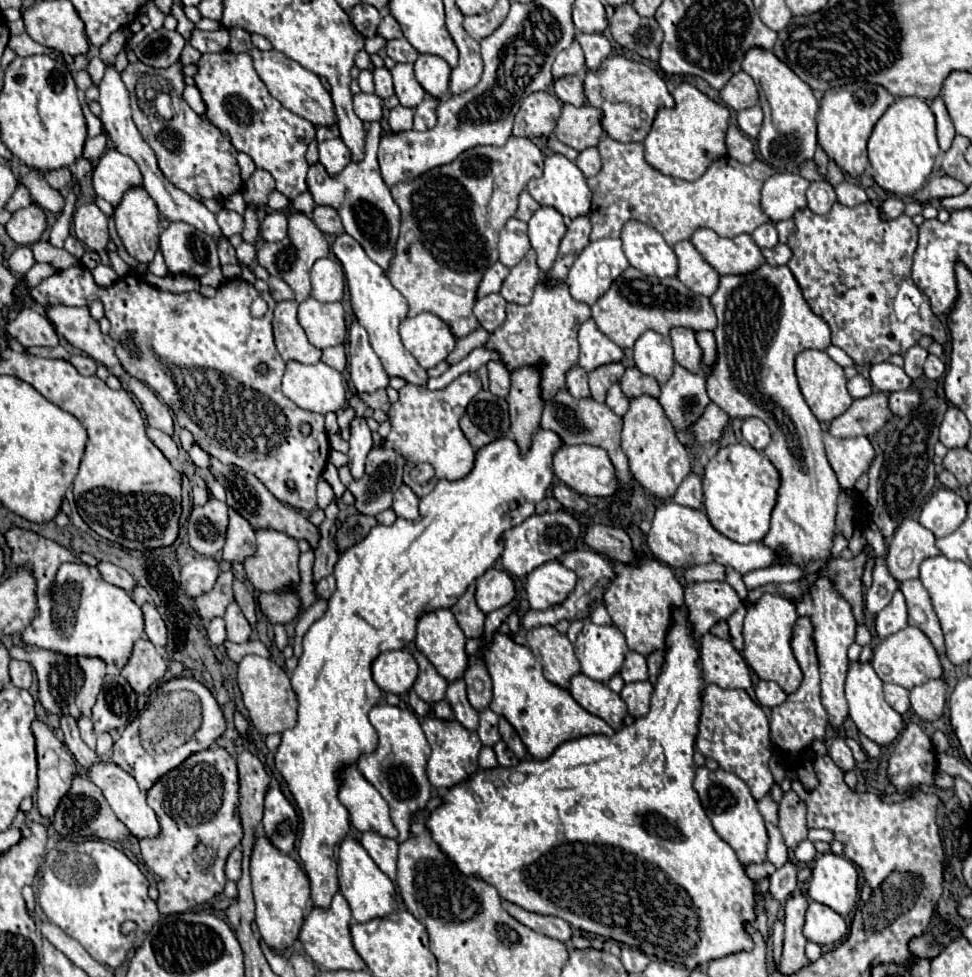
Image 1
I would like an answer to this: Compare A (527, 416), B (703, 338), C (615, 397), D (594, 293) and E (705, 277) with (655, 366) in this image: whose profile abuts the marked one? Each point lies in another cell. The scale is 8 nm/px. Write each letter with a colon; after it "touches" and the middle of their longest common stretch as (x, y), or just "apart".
A: apart
B: apart
C: apart
D: apart
E: apart

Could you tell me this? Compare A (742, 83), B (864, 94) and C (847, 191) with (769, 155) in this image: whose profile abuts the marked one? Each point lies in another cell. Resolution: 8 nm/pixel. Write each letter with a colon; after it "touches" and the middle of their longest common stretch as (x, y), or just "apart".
A: touches (754, 82)
B: touches (816, 124)
C: apart

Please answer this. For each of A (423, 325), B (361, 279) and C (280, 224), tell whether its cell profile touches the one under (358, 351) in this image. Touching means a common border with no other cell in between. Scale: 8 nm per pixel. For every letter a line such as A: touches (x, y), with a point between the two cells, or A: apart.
A: apart
B: touches (371, 345)
C: apart

